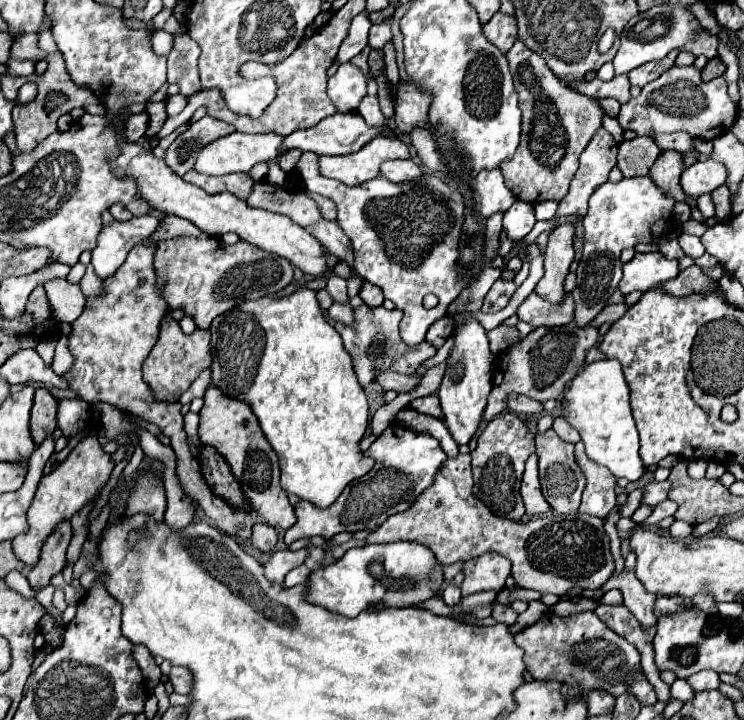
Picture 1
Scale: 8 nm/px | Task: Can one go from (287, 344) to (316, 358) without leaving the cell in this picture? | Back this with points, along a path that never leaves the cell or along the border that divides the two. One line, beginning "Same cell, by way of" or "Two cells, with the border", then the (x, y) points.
Same cell, by way of (316, 349)

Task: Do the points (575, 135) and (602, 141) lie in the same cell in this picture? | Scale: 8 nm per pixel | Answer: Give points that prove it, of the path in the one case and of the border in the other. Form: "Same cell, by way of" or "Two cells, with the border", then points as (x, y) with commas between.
Two cells, with the border (559, 203), (568, 193), (570, 182), (578, 171), (579, 157), (582, 155), (584, 148), (586, 148), (592, 136), (594, 136), (596, 130), (602, 127)

